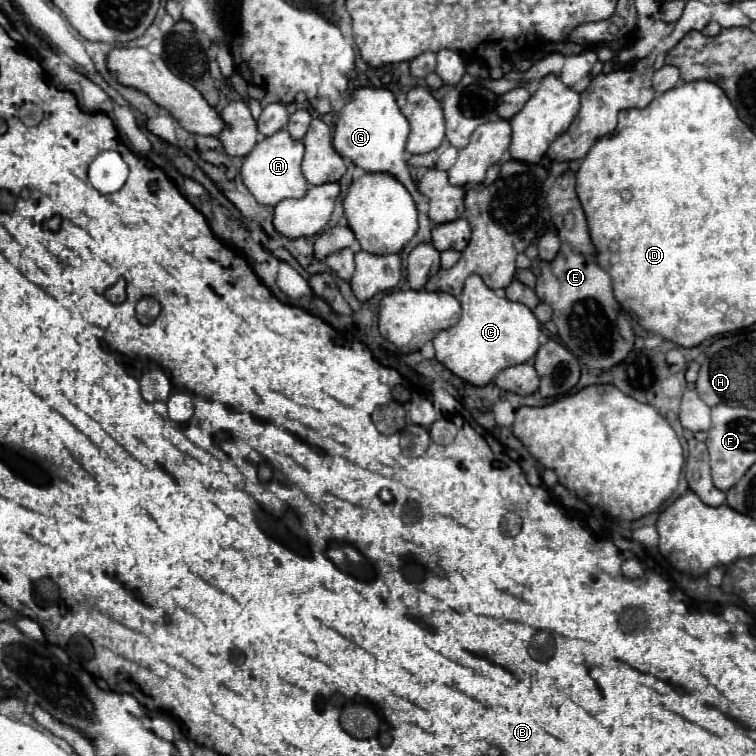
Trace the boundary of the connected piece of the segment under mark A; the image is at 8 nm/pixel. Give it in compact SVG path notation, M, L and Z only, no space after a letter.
M283 129L277 131L271 137L265 137L263 141L259 141L253 151L245 157L243 167L241 167L241 177L245 187L251 191L251 195L257 199L257 203L261 205L277 205L281 199L299 199L307 193L309 183L305 181L303 173L301 173L301 159L303 159L305 147L303 141L295 141L291 139L291 135Z

